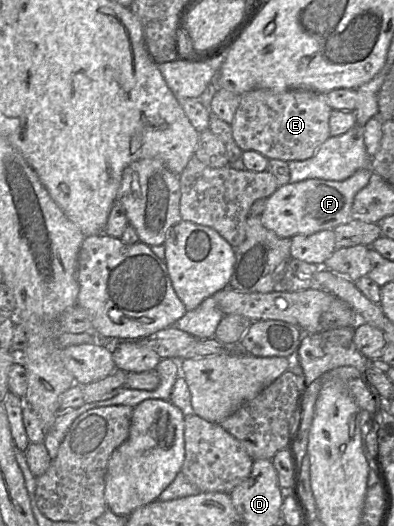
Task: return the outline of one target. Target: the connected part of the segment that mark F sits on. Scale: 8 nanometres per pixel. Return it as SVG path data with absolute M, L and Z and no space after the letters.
M371 168L356 171L343 181L307 179L279 186L267 198L266 208L260 215L262 225L281 238L312 235L322 230L334 229L352 219L352 204L356 194L365 187L372 174Z

